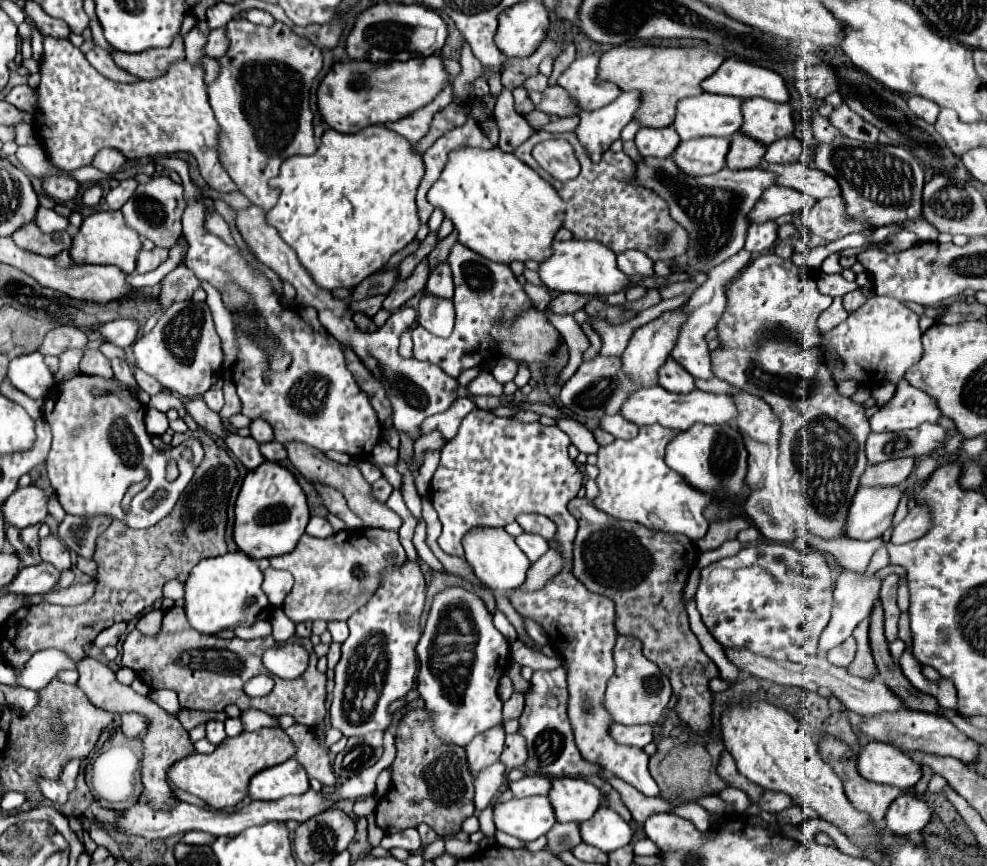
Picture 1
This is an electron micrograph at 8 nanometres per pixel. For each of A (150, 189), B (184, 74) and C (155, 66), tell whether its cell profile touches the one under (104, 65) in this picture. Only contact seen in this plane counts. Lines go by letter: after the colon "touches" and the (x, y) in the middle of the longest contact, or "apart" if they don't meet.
A: apart
B: touches (105, 76)
C: touches (123, 68)

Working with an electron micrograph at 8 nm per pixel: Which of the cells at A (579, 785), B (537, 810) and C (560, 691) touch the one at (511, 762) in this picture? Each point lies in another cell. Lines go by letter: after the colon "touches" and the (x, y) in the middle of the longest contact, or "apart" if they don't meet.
A: apart
B: apart
C: touches (526, 748)

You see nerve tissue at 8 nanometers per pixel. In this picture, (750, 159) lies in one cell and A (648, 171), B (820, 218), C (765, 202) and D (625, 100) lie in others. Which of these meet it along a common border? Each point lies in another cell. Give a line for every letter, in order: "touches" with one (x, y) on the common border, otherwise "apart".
A: touches (742, 169)
B: apart
C: apart
D: apart

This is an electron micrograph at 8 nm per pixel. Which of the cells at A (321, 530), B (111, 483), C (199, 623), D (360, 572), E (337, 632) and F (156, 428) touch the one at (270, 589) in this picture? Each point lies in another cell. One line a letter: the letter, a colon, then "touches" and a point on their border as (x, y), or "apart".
A: apart
B: apart
C: touches (265, 593)
D: touches (290, 576)
E: apart
F: apart

